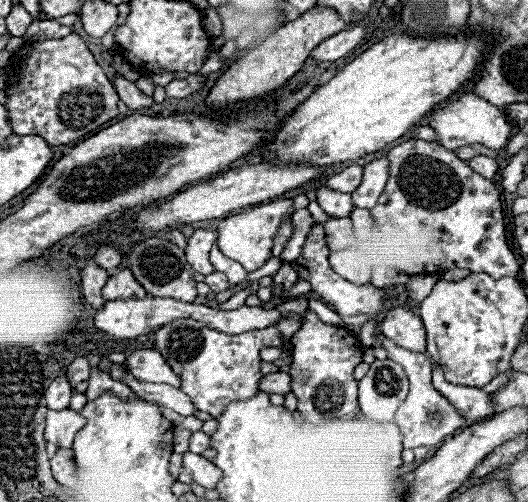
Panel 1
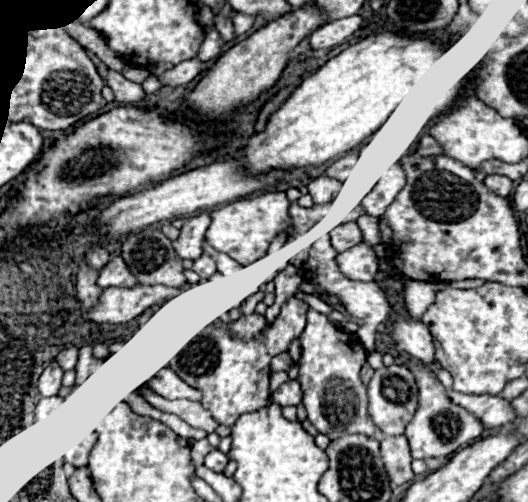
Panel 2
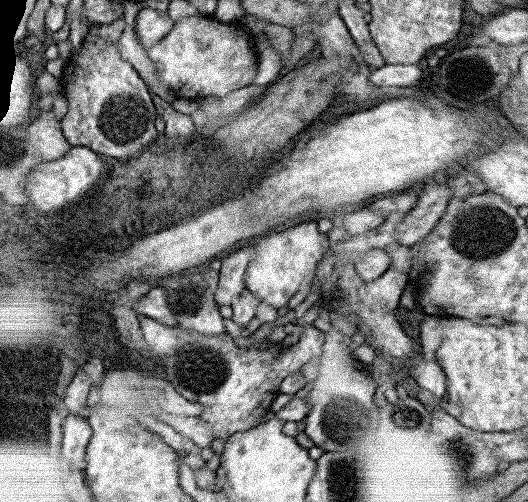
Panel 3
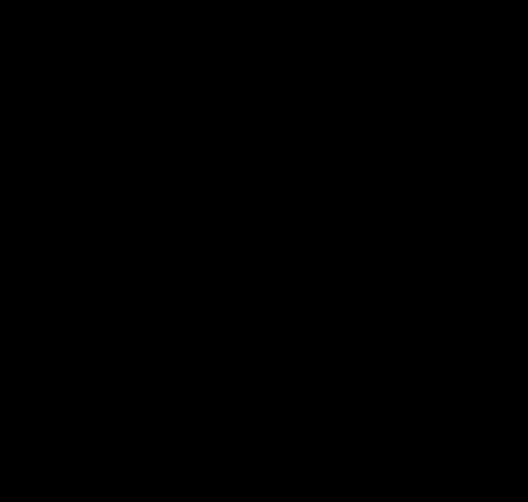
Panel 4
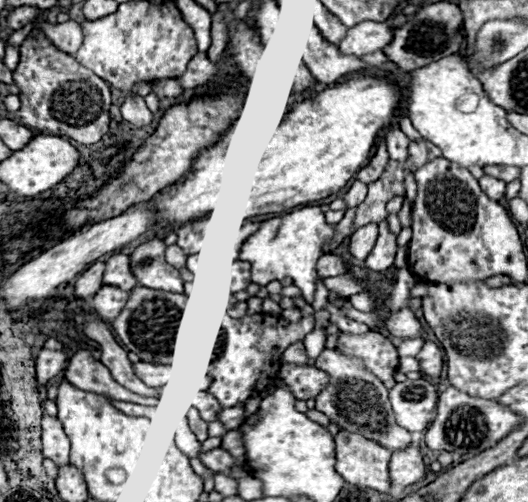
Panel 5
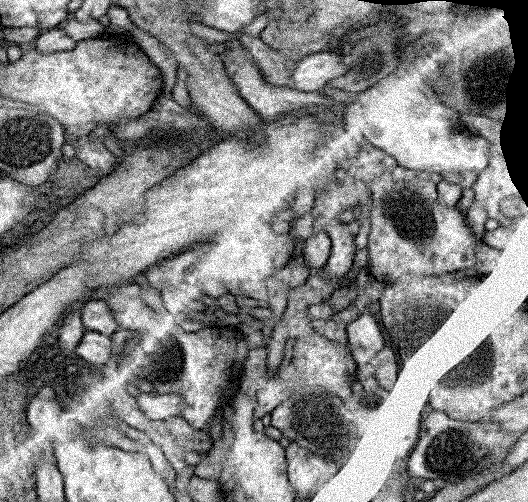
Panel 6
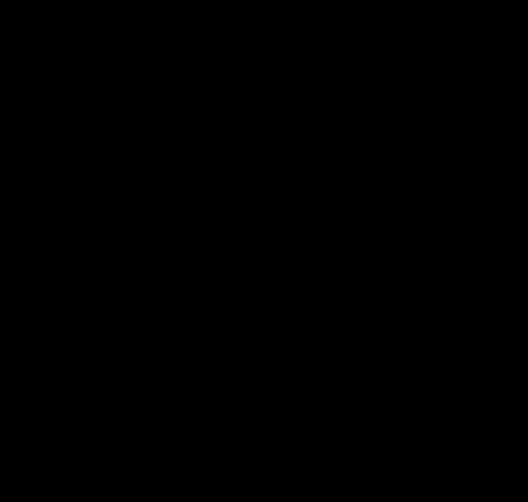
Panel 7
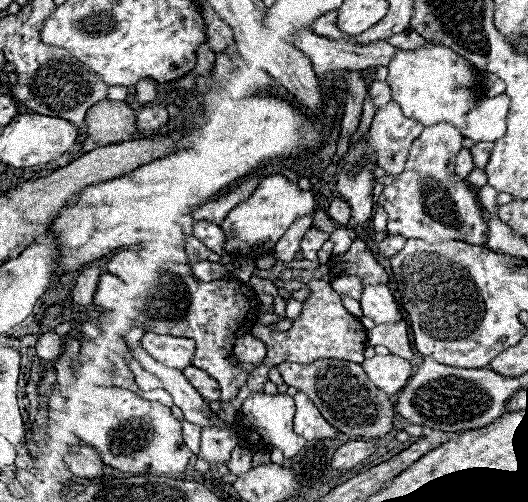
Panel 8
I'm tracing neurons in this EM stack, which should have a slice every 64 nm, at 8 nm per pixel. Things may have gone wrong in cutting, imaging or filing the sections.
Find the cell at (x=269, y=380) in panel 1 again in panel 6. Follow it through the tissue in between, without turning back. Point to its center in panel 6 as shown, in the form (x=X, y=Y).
(x=268, y=392)

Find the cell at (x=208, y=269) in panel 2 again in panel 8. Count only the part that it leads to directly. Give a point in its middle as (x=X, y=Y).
(x=211, y=235)

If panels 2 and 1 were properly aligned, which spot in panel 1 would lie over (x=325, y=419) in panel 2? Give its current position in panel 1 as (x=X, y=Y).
(x=314, y=408)

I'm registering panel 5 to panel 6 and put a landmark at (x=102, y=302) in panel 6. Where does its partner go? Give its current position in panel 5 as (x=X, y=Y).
(x=129, y=257)

